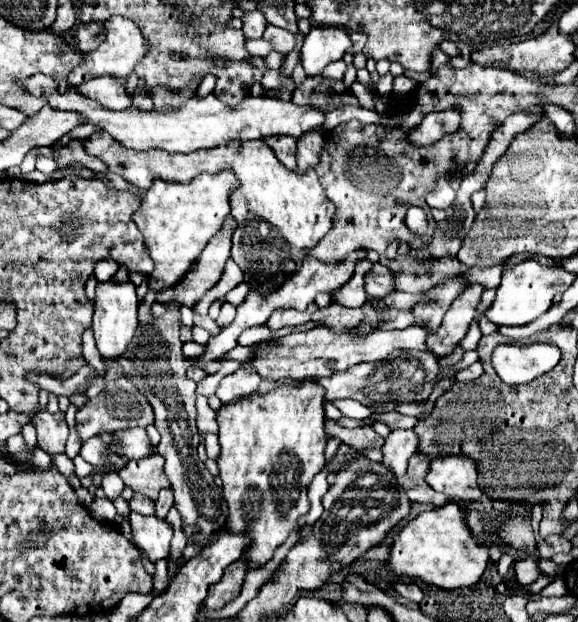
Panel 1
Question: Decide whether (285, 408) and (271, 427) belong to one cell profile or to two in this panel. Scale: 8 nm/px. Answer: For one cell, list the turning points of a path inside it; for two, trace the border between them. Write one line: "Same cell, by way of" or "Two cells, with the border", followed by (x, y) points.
Same cell, by way of (276, 418)

